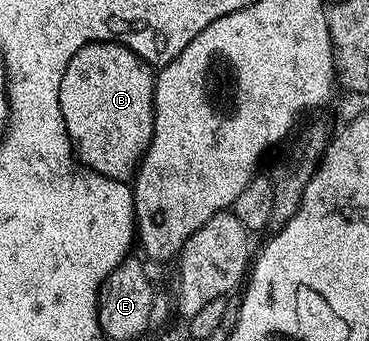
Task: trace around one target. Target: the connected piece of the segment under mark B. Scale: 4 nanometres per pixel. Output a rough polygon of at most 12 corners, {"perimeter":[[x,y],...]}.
{"perimeter":[[127,46],[71,57],[77,160],[130,182],[154,133],[154,70]]}

